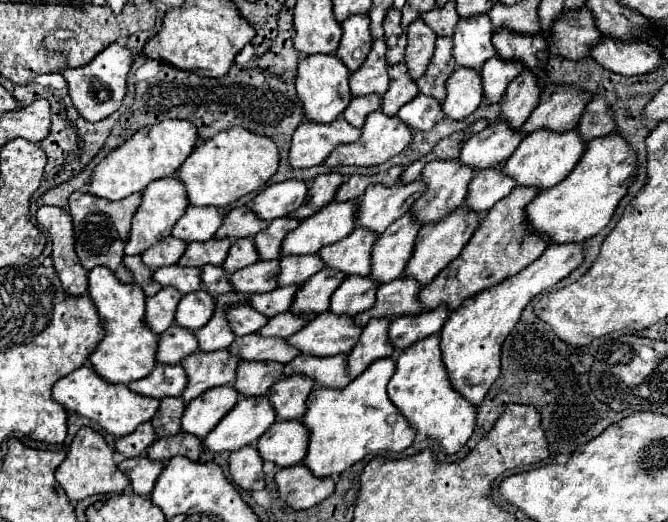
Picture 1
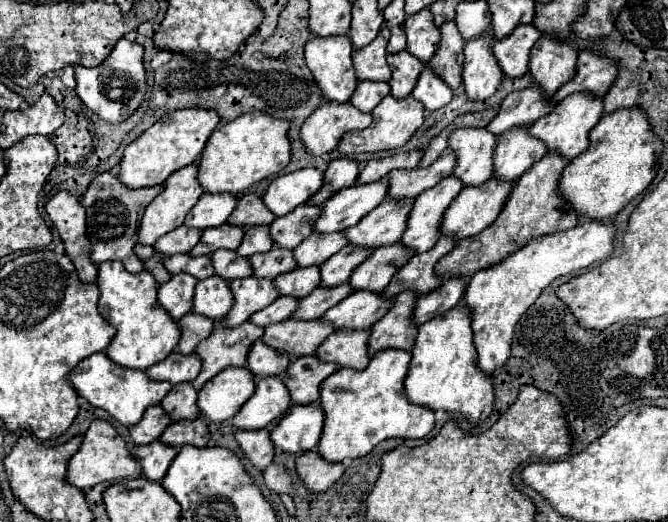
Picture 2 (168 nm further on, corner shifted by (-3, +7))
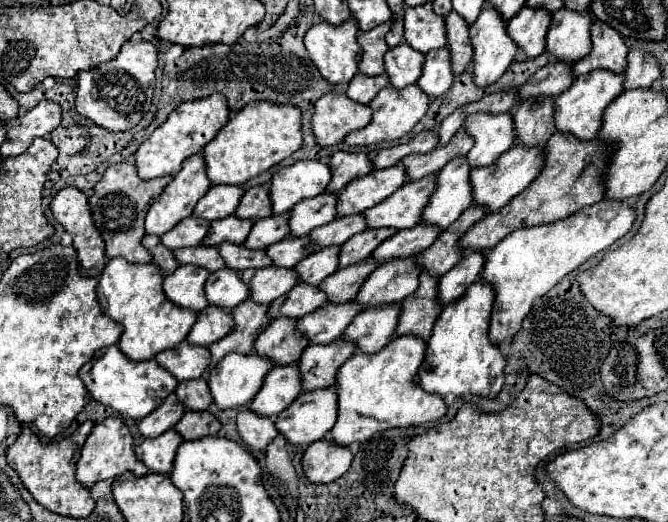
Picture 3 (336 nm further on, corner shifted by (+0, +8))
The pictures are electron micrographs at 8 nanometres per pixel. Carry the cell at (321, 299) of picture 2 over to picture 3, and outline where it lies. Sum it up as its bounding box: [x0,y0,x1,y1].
[320,257,374,303]

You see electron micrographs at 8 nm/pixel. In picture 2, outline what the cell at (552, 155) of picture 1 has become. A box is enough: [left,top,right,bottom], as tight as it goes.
[529,94,603,160]

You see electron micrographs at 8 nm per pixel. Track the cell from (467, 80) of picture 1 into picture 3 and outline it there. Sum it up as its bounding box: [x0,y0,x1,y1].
[470,5,518,87]

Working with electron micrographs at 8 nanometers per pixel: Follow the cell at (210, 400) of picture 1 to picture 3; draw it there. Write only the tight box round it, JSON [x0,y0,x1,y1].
[208,353,274,409]

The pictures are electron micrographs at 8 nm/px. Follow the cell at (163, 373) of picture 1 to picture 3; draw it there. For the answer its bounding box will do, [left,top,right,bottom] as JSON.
[156,341,210,381]

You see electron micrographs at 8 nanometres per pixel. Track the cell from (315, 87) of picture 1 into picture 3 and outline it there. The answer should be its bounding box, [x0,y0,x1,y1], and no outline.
[304,19,360,85]

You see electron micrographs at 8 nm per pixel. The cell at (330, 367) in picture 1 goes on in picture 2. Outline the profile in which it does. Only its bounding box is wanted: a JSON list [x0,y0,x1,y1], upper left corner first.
[317,330,369,370]

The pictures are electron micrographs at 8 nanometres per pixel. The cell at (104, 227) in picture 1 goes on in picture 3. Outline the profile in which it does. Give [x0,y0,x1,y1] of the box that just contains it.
[90,163,172,263]

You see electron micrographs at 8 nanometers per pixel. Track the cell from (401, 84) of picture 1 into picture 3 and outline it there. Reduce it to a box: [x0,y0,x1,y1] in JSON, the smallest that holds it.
[384,43,426,89]

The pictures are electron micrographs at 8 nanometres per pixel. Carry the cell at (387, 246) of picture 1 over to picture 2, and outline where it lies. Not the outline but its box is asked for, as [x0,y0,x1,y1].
[399,176,463,254]

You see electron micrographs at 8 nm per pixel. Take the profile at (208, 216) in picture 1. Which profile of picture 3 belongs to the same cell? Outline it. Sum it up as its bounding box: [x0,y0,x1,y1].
[194,185,244,221]

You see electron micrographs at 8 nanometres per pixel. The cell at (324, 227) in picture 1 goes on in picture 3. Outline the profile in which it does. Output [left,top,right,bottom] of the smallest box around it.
[338,163,406,217]

